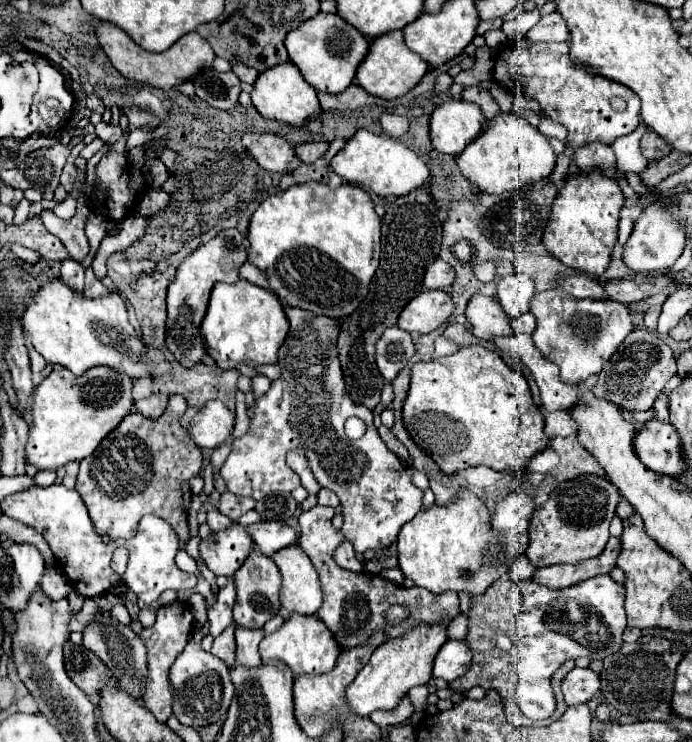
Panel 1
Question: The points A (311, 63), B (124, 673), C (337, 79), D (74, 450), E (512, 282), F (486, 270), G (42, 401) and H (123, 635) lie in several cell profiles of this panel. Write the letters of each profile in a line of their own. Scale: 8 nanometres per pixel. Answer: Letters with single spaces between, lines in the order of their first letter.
A C
B H
D G
E
F

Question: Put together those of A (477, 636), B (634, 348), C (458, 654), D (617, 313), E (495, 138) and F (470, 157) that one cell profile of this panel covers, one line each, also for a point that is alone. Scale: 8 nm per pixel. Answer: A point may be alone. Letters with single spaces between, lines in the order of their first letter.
A
B
C
D
E F

